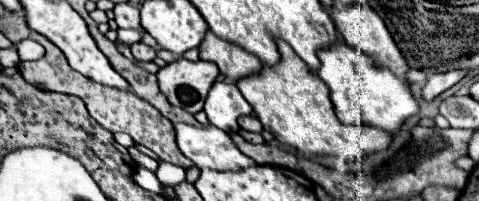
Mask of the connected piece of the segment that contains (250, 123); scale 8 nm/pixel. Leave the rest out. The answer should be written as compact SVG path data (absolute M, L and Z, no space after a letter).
M242 116L240 120L238 120L238 124L240 124L240 128L244 128L244 130L248 130L248 132L262 132L262 124L260 124L260 120L256 118L256 116Z

